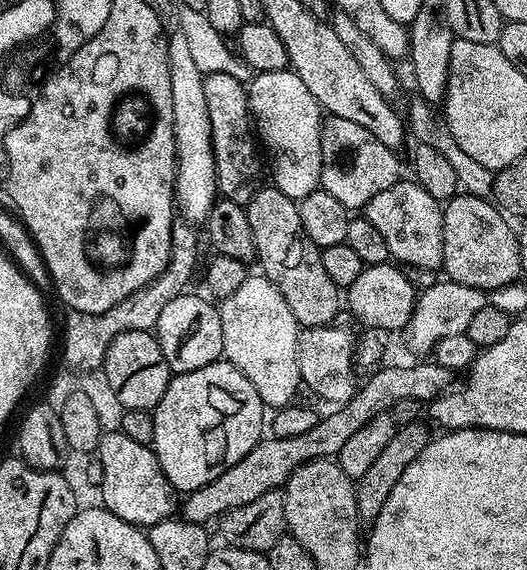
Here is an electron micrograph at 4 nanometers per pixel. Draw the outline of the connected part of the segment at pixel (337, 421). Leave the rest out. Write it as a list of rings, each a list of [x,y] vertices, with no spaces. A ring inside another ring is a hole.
[[[435,361],[414,363],[411,367],[386,366],[382,365],[371,370],[365,376],[366,384],[363,387],[361,384],[347,403],[331,410],[334,411],[331,415],[323,414],[318,423],[312,425],[312,429],[308,429],[308,433],[299,433],[296,437],[283,439],[273,437],[259,439],[258,444],[250,452],[240,457],[236,465],[232,465],[232,469],[220,473],[216,481],[208,481],[208,485],[189,492],[183,498],[186,499],[183,503],[181,500],[181,518],[192,523],[209,524],[209,519],[217,520],[232,509],[240,509],[240,505],[249,505],[251,501],[256,501],[256,497],[264,497],[264,493],[284,488],[296,469],[300,469],[306,462],[314,462],[317,459],[333,460],[361,427],[368,425],[372,417],[389,413],[392,405],[396,405],[396,401],[420,401],[426,405],[451,390],[451,371]]]

